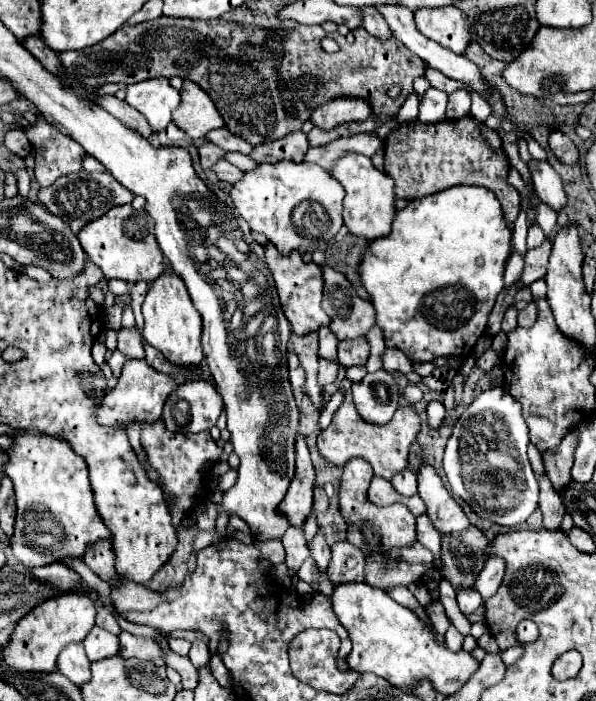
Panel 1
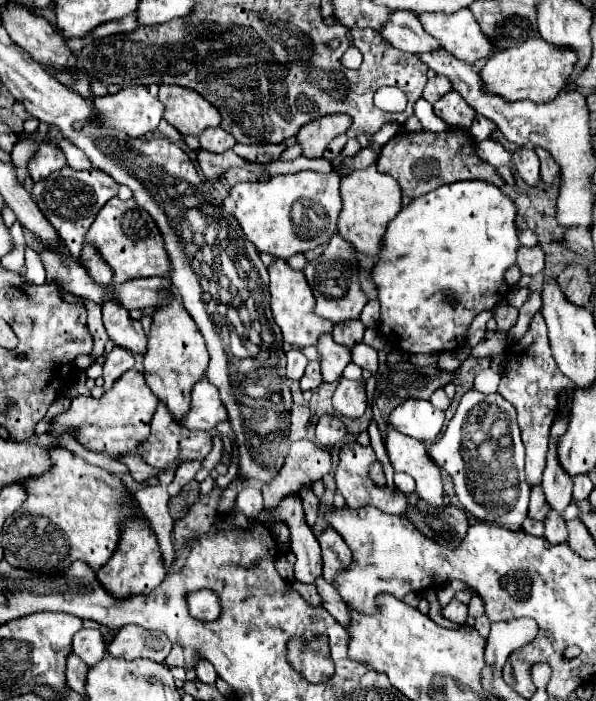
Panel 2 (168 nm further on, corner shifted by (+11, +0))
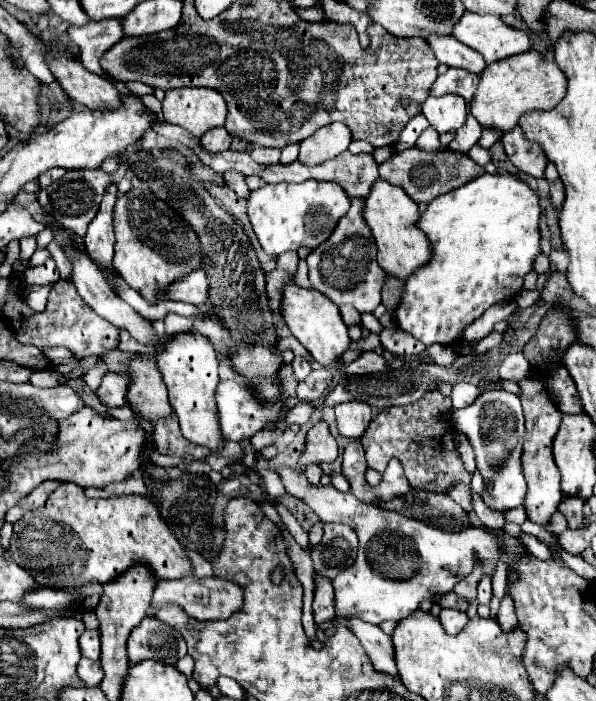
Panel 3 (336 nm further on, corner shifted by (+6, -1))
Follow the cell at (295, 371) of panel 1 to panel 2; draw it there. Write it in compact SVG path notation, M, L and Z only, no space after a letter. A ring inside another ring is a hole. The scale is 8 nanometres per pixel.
M290 349L286 353L288 357L288 365L286 365L286 377L288 379L294 379L294 381L300 381L302 375L304 375L304 369L308 365L308 359L304 357L304 353L300 349Z

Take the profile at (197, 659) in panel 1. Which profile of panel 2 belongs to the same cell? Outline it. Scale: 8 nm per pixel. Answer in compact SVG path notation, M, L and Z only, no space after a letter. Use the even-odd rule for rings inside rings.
M200 659L200 661L196 663L194 671L196 671L196 677L198 677L200 681L204 681L204 683L214 683L216 677L218 677L216 671L214 671L214 667L212 667L212 663L208 663L206 659Z

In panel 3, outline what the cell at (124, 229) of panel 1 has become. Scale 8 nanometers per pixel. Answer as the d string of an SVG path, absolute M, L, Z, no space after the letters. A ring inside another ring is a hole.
M145 184L121 194L115 204L115 256L113 266L119 276L147 302L159 304L161 294L181 276L201 268L203 250L193 228Z

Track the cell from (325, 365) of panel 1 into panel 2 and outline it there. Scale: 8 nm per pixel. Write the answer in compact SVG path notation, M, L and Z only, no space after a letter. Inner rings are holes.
M310 361L308 367L306 367L306 371L304 371L304 377L300 379L300 389L302 389L302 391L316 389L320 383L322 383L320 365L318 365L318 361Z

